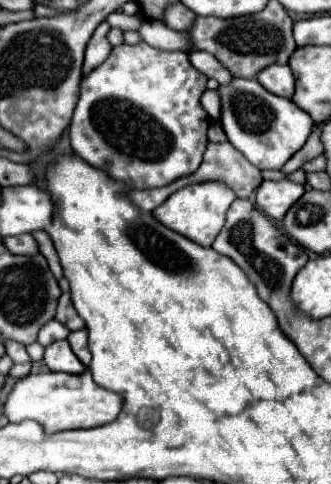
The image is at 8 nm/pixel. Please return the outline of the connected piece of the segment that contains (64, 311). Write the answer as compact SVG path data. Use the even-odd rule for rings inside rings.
M64 292L64 294L60 296L56 320L60 320L68 330L80 330L80 328L84 328L84 320L78 316L78 312L76 312L74 306L72 306L70 292Z

